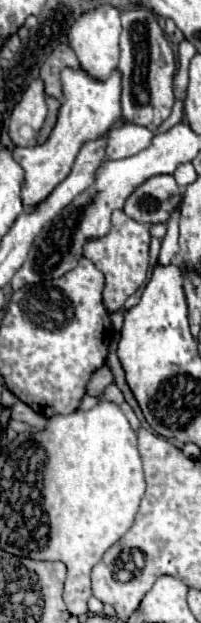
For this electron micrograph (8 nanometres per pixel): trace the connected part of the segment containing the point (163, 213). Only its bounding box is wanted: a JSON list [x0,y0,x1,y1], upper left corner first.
[123,174,181,224]

